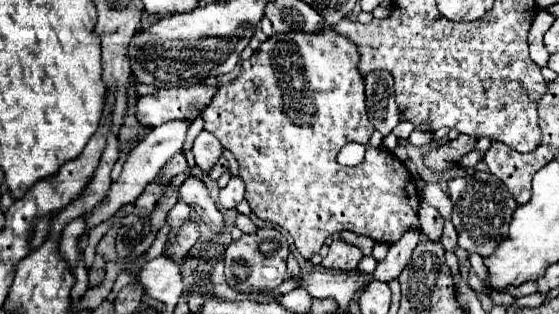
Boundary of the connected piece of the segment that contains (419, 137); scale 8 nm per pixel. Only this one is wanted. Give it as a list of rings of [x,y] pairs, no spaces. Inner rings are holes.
[[[414,128],[414,132],[410,134],[408,142],[412,146],[424,146],[424,144],[430,144],[432,142],[432,132],[428,132],[426,128]]]

